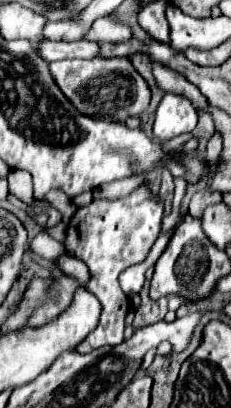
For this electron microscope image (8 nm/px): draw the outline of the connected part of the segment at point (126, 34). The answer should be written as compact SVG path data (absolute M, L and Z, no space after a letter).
M104 16L92 24L86 38L106 40L106 42L124 42L124 40L132 38L132 28L128 24L122 24L114 16Z

